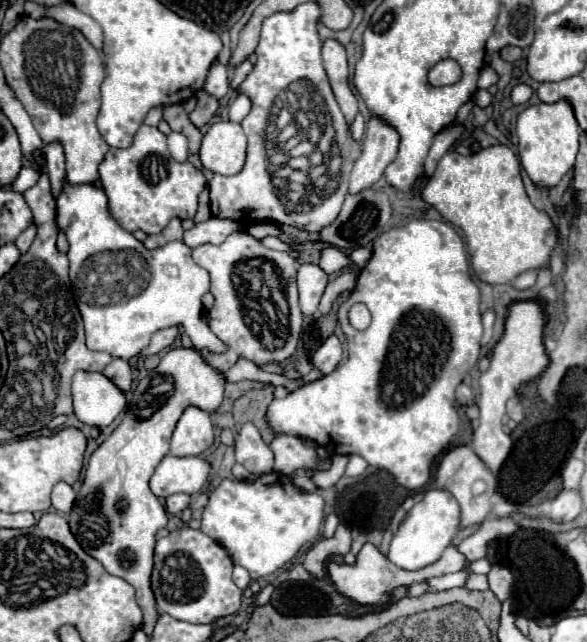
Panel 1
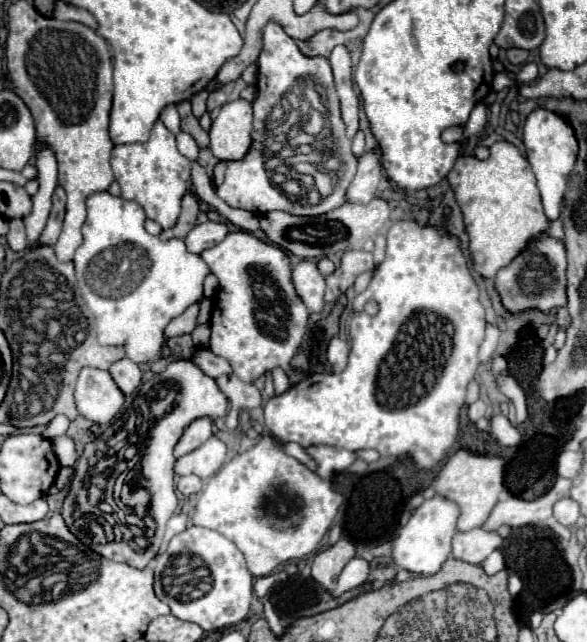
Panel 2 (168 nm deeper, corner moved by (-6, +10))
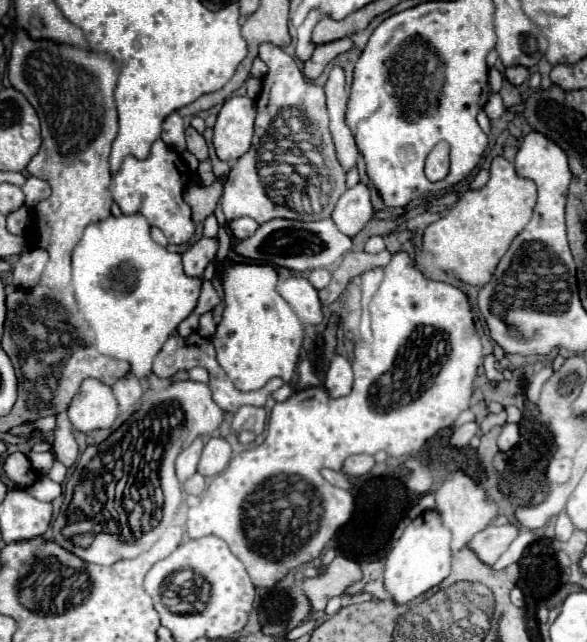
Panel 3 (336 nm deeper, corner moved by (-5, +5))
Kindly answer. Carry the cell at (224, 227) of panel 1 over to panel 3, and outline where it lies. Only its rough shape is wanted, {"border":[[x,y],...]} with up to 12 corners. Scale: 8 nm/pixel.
{"border":[[202,237],[184,255],[184,273],[202,277],[218,241]]}

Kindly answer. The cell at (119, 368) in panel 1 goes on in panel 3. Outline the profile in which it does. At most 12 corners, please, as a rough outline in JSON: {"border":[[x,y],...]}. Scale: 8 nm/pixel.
{"border":[[128,373],[112,385],[120,415],[132,413],[142,397],[142,385]]}

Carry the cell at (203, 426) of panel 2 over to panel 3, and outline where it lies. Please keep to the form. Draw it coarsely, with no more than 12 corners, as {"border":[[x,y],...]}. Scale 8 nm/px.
{"border":[[202,439],[176,459],[176,475],[184,483],[196,473]]}

